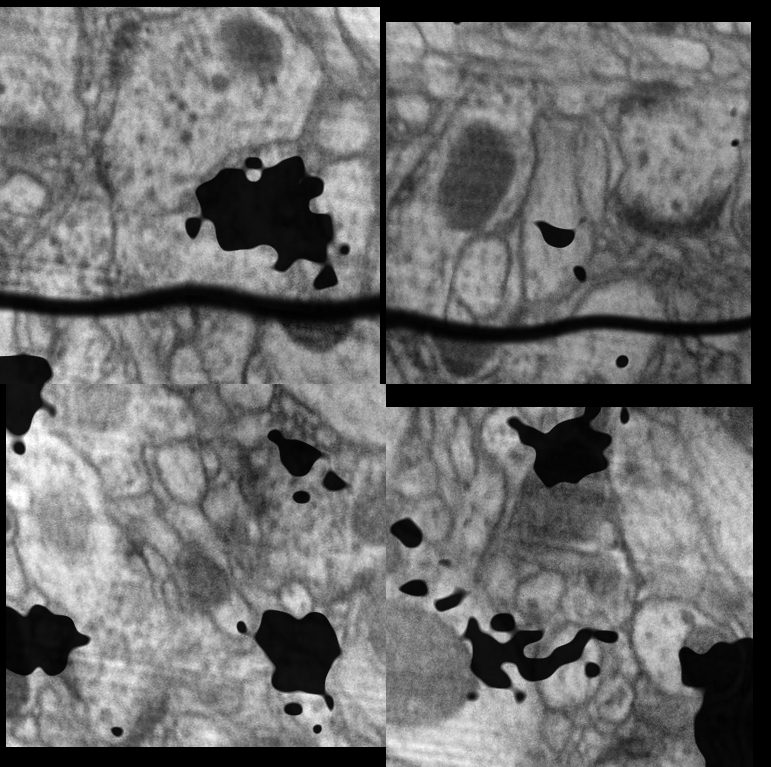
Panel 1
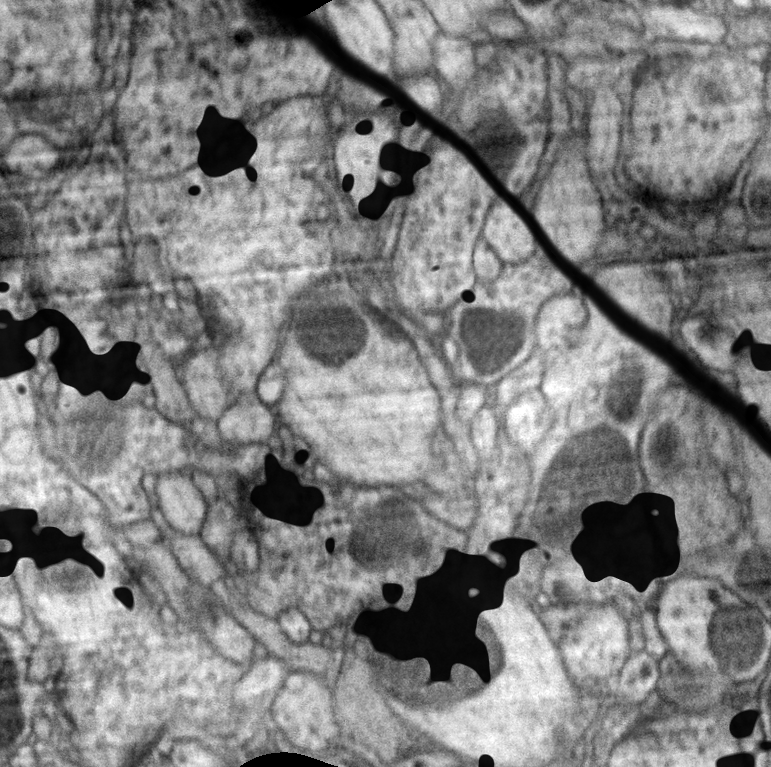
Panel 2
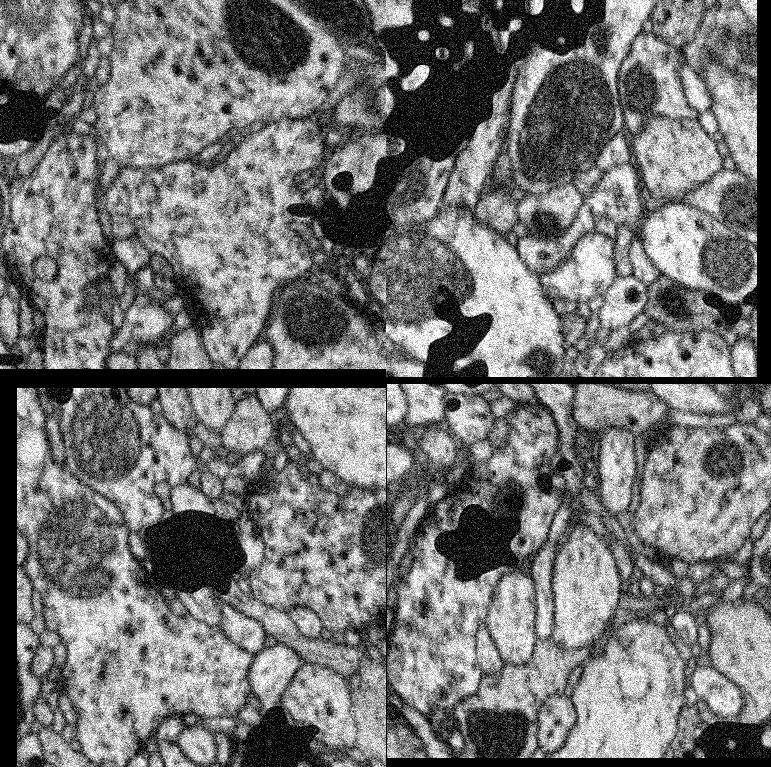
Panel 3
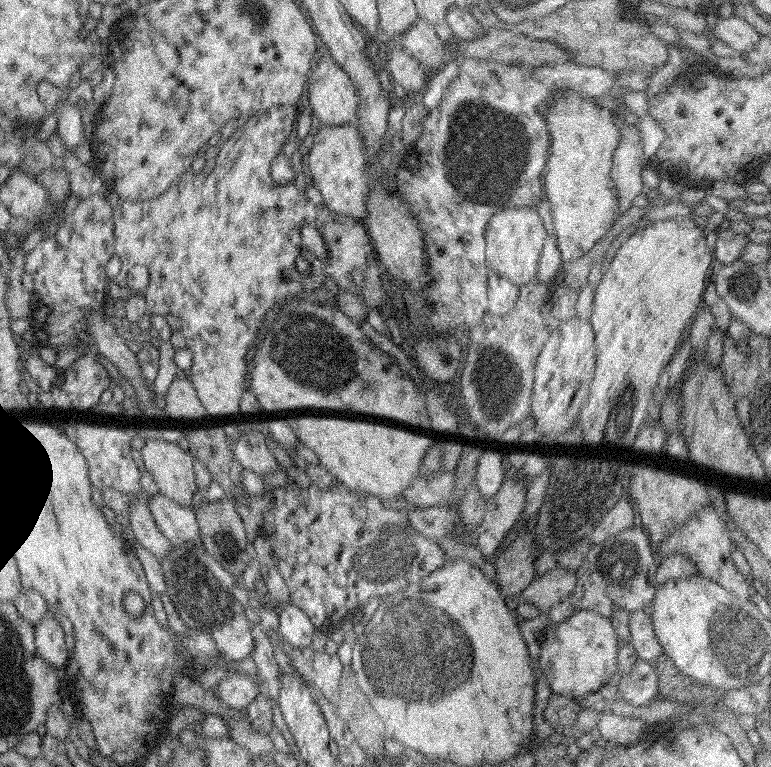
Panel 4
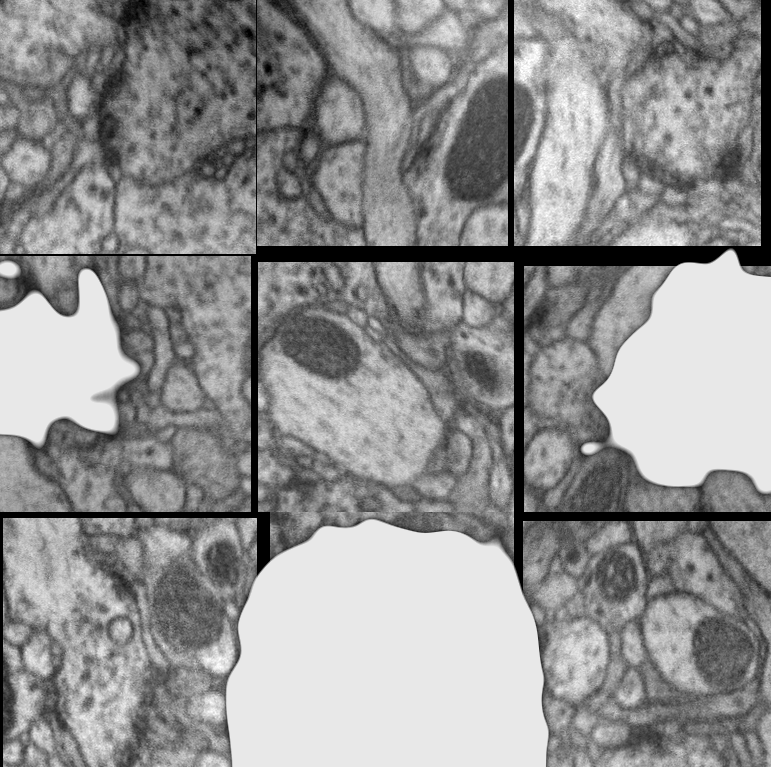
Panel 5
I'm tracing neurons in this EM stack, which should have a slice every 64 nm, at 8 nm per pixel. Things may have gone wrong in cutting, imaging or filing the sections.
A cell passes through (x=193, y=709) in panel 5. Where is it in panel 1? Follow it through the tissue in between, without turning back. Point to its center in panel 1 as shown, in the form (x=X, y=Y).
(x=244, y=667)

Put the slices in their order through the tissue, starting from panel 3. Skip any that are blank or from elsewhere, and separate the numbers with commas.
3, 2, 1, 4, 5

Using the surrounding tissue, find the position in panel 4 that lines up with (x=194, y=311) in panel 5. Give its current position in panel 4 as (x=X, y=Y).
(x=191, y=320)

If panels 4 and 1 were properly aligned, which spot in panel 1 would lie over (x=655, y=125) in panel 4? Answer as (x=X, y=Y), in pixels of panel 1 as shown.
(x=618, y=153)

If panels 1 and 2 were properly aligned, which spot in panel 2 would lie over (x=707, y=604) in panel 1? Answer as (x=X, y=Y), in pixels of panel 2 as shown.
(x=734, y=583)

